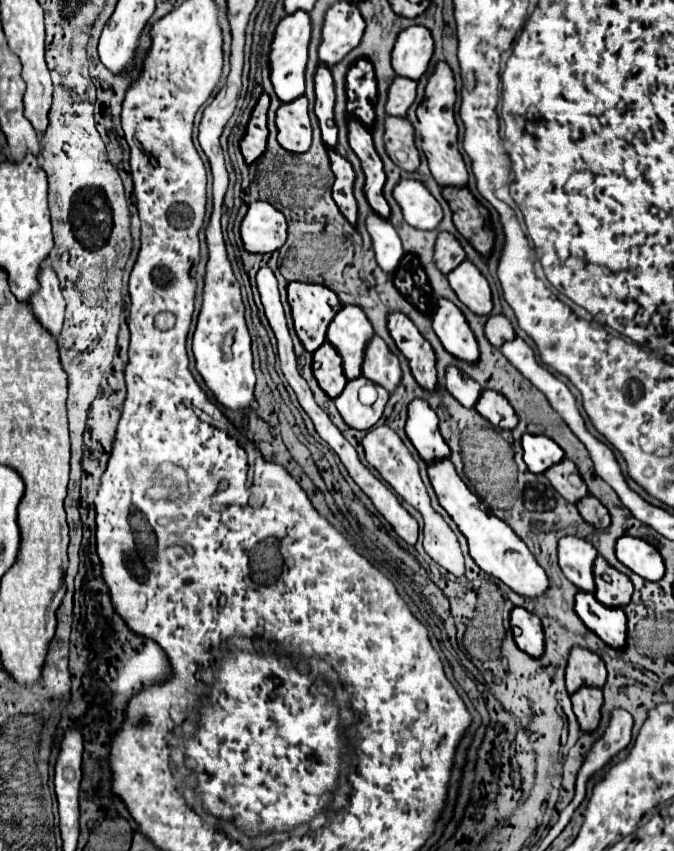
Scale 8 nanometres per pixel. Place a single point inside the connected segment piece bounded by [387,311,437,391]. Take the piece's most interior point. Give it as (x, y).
(409, 341)

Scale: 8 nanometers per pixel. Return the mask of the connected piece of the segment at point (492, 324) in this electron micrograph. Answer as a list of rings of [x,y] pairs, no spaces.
[[[491,315],[485,323],[485,337],[493,347],[499,347],[505,341],[515,339],[515,331],[505,315]]]

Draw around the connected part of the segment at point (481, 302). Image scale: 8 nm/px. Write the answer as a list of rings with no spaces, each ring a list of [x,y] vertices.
[[[463,261],[449,275],[449,285],[457,293],[459,301],[465,303],[477,315],[489,315],[493,309],[491,289],[487,279],[479,273],[479,269],[471,261]]]

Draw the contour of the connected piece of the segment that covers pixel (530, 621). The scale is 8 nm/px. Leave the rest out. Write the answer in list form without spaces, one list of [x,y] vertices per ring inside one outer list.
[[[515,607],[511,613],[511,629],[513,639],[521,651],[531,655],[533,659],[539,659],[545,653],[545,637],[541,619],[521,607]]]

